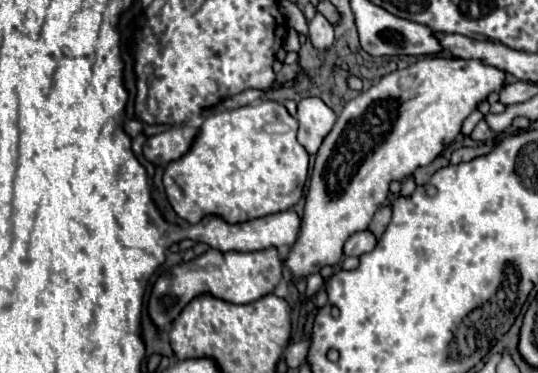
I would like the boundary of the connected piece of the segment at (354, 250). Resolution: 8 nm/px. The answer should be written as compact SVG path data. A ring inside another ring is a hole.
M370 230L354 232L344 246L344 254L346 256L360 256L360 254L374 250L374 246L376 246L376 236Z

